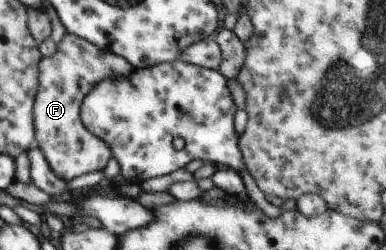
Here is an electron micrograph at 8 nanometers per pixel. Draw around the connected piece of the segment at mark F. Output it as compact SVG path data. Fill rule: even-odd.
M66 33L56 46L55 54L43 57L39 62L39 90L37 90L33 105L35 144L43 152L43 156L47 159L51 170L67 182L71 182L71 180L75 180L75 178L84 174L103 171L112 157L109 146L101 138L91 134L83 124L80 118L81 103L97 82L101 82L105 78L129 76L134 68L122 56L117 56L108 50L101 51L100 48L97 48L95 44L91 44L88 40Z

